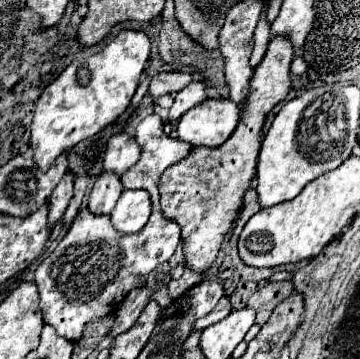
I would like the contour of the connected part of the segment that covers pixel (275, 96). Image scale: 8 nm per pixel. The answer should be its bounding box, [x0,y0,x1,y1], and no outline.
[159,38,291,272]

